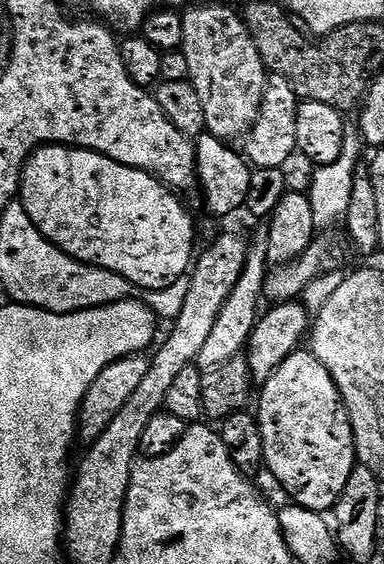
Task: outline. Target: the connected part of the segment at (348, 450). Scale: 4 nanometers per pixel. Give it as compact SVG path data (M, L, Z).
M298 351L292 353L260 389L261 402L255 408L255 416L263 435L264 468L267 473L269 469L270 475L285 488L292 504L328 514L328 509L330 512L336 506L339 495L343 495L343 487L347 487L347 479L351 479L353 466L358 464L349 412L341 402L341 392L335 387L335 379L331 379L331 371L327 371L311 351Z

